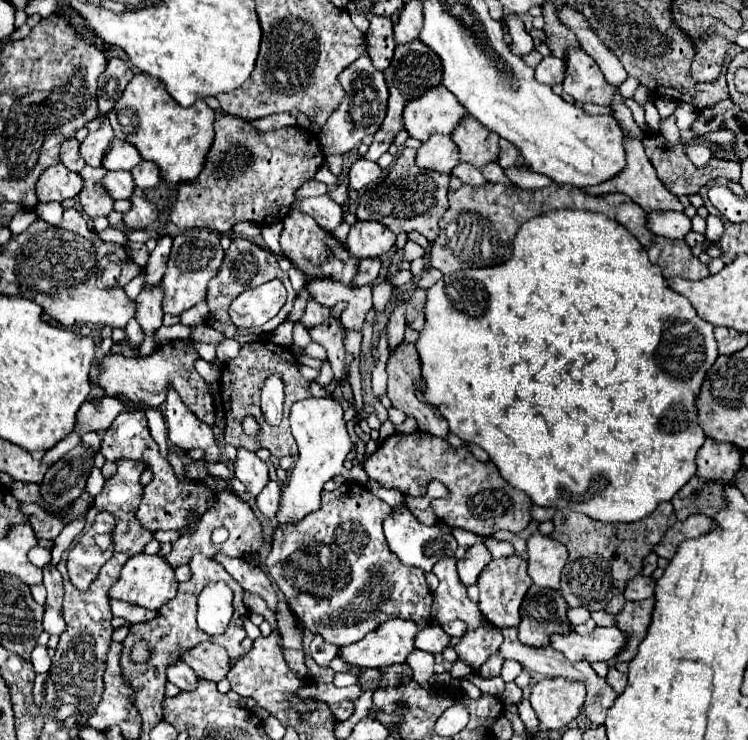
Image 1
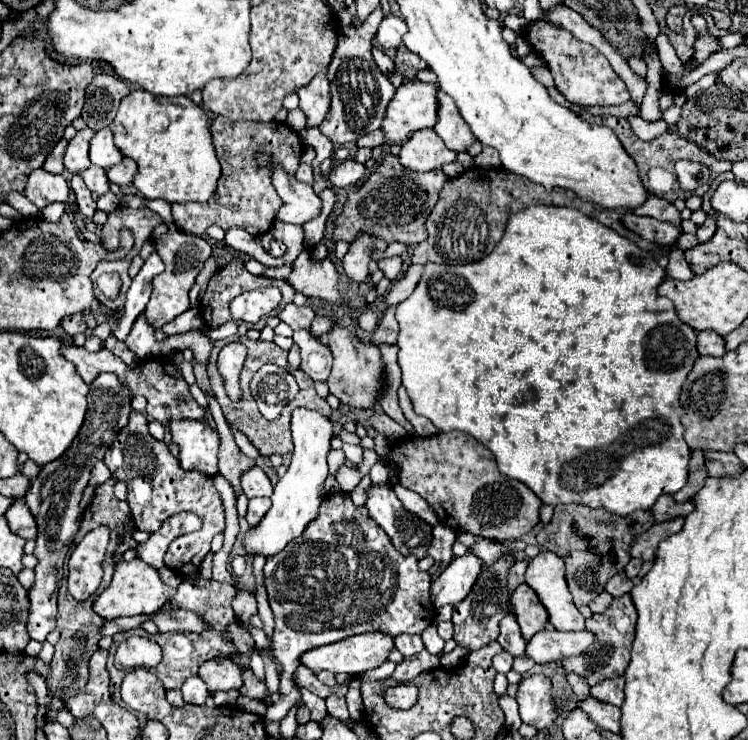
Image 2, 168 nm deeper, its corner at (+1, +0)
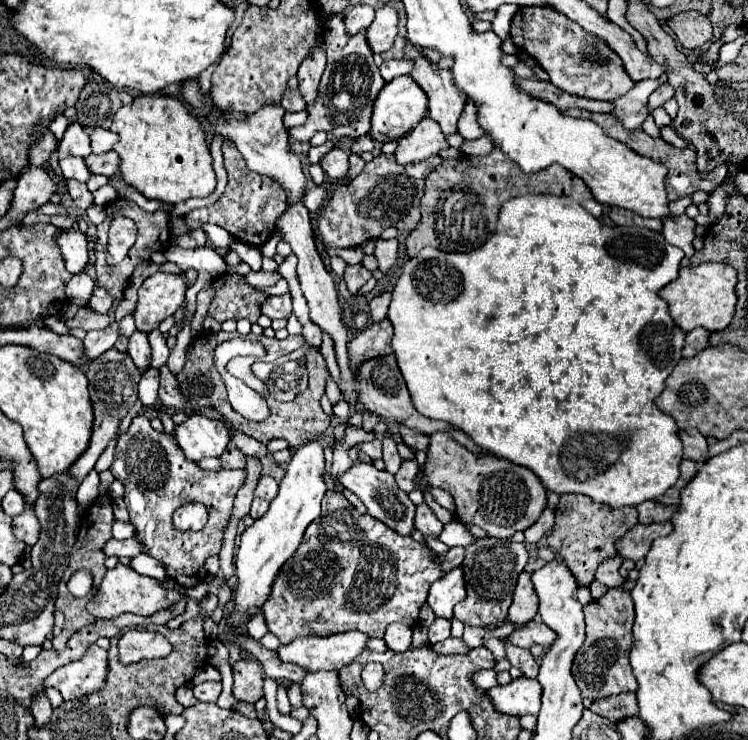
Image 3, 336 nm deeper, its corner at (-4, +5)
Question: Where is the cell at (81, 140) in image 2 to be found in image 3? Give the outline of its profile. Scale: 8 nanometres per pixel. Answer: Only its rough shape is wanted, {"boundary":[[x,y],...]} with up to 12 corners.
{"boundary":[[79,121],[69,123],[59,159],[87,157],[91,145]]}

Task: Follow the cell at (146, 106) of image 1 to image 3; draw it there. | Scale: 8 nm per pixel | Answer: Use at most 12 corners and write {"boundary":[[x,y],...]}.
{"boundary":[[137,95],[111,131],[121,179],[175,205],[217,179],[183,101]]}

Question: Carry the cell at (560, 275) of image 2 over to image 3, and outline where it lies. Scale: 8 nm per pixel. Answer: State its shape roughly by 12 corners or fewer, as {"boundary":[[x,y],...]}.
{"boundary":[[573,197],[395,279],[413,405],[611,507],[679,477],[653,399],[683,251]]}

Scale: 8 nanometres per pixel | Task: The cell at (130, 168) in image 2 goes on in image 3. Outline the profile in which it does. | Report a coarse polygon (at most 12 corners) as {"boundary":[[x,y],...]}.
{"boundary":[[115,151],[87,155],[85,165],[95,175],[119,173]]}

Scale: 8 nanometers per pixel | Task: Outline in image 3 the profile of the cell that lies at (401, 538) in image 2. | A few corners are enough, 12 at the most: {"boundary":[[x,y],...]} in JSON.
{"boundary":[[371,463],[347,469],[339,483],[369,515],[399,535],[413,533],[415,505],[387,471]]}

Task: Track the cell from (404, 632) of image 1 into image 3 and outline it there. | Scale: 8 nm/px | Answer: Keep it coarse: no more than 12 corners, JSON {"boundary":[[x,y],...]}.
{"boundary":[[365,633],[297,637],[277,657],[305,671],[337,671],[363,651]]}

